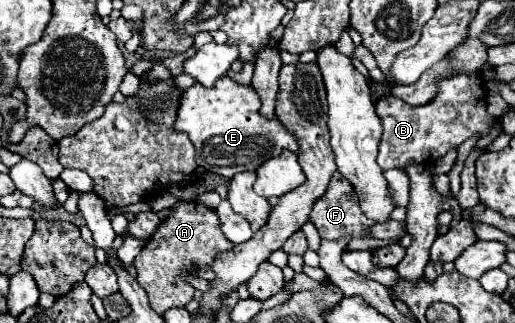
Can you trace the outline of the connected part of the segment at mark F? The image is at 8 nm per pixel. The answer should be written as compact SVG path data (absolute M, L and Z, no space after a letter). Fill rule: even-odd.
M335 172L331 176L327 192L313 204L309 220L315 224L321 238L325 238L325 240L339 240L339 238L345 238L345 236L349 236L349 238L367 238L369 236L367 230L375 224L375 220L369 220L363 214L355 188L351 188L351 182L347 182L345 176L341 176L339 172Z

